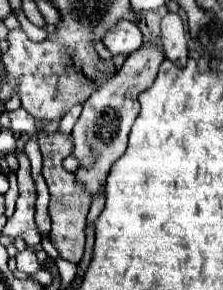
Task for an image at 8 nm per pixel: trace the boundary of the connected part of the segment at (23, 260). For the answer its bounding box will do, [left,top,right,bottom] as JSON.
[17,250,37,274]

